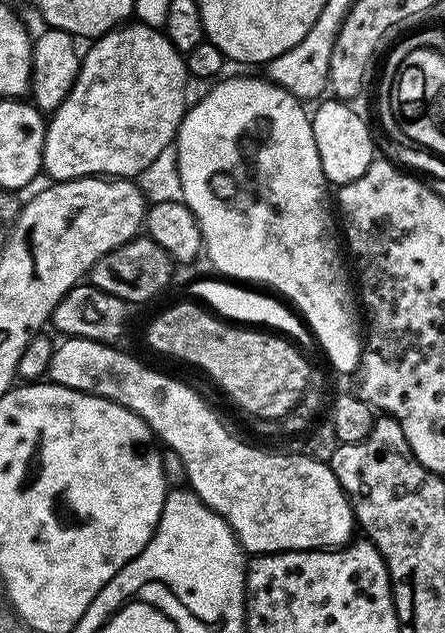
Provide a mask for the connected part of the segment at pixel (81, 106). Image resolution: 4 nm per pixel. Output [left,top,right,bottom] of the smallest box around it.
[42,21,188,182]

